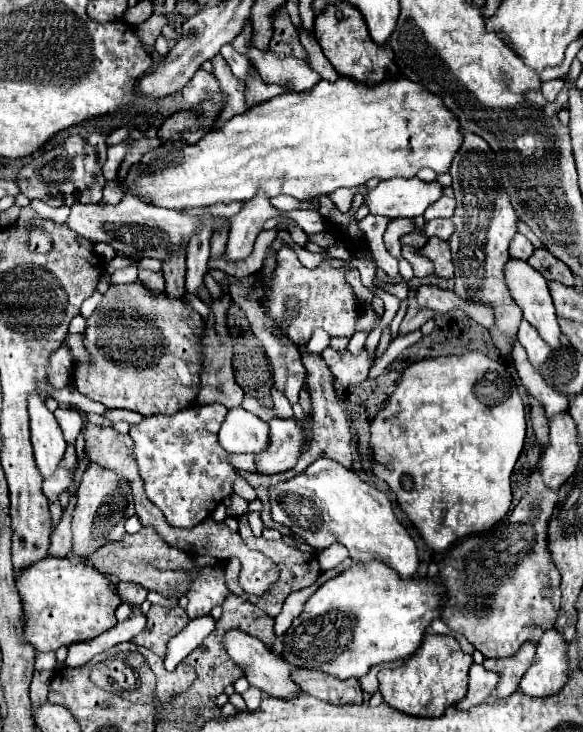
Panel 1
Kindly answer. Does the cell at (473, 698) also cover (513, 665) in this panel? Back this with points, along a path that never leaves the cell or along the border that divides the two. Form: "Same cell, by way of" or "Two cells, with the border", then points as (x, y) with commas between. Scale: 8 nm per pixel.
Two cells, with the border (483, 665), (484, 668), (499, 672), (500, 675), (500, 681), (491, 699)

